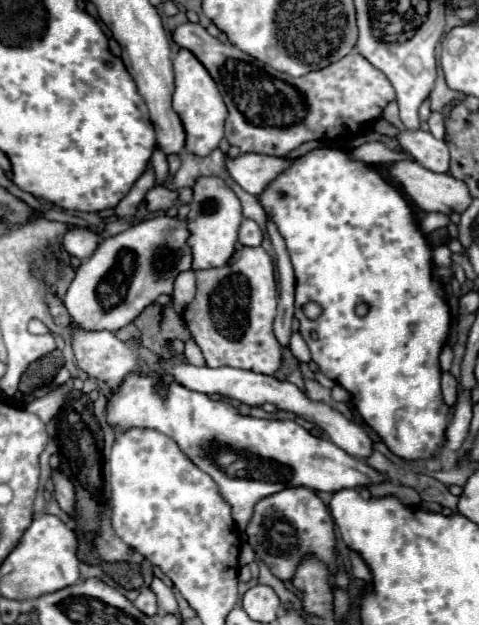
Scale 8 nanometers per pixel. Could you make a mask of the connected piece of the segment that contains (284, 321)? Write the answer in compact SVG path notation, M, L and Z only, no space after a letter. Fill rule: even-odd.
M266 221L266 231L272 249L276 253L276 271L278 271L278 309L276 309L272 329L278 343L288 345L292 335L292 319L294 319L294 269L284 239L272 221Z

